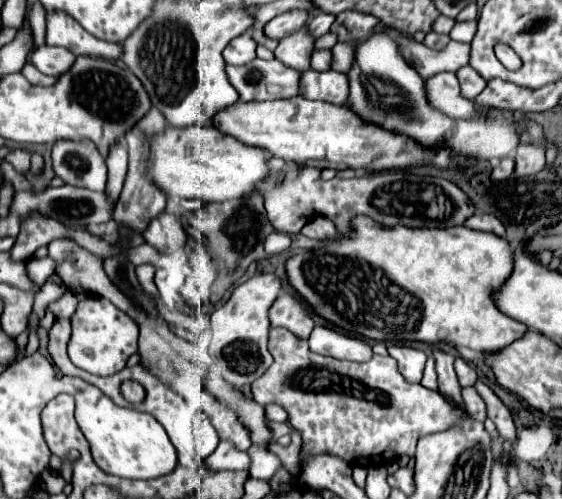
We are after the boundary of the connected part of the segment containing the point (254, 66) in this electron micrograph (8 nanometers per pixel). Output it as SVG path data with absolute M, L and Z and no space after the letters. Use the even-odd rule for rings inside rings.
M254 59L242 67L228 65L226 73L228 73L228 79L234 85L234 89L240 93L240 101L268 101L268 99L284 99L284 97L300 95L302 73L282 65L282 61L276 61L276 59L270 59L270 61Z

